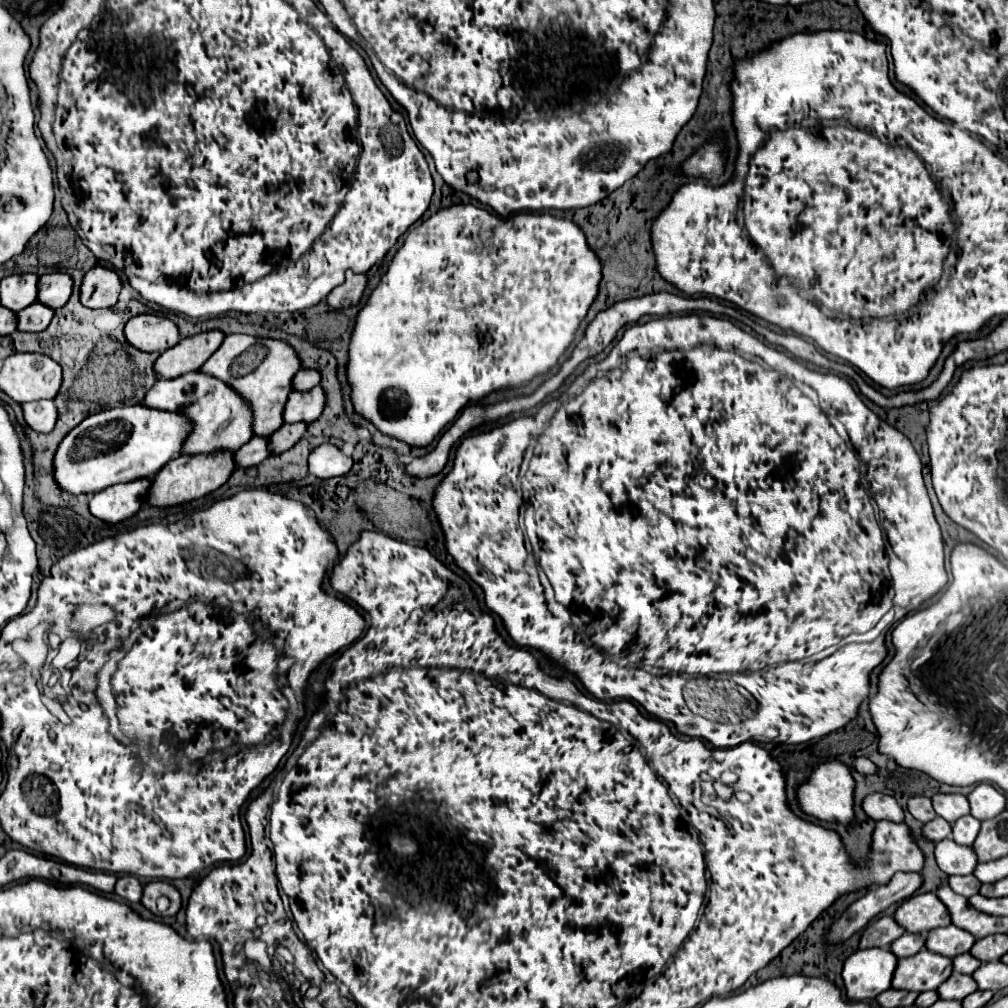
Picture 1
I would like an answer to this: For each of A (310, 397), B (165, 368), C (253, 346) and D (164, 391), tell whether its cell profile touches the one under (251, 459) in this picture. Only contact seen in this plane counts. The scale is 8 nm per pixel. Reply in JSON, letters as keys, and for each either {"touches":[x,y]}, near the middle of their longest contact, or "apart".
{"A":"apart","B":"apart","C":{"touches":[261,435]},"D":{"touches":[245,443]}}

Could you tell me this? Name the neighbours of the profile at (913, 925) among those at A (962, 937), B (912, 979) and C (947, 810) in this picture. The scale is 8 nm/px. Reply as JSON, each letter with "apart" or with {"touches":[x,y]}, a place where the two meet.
{"A":{"touches":[939,927]},"B":"apart","C":"apart"}

